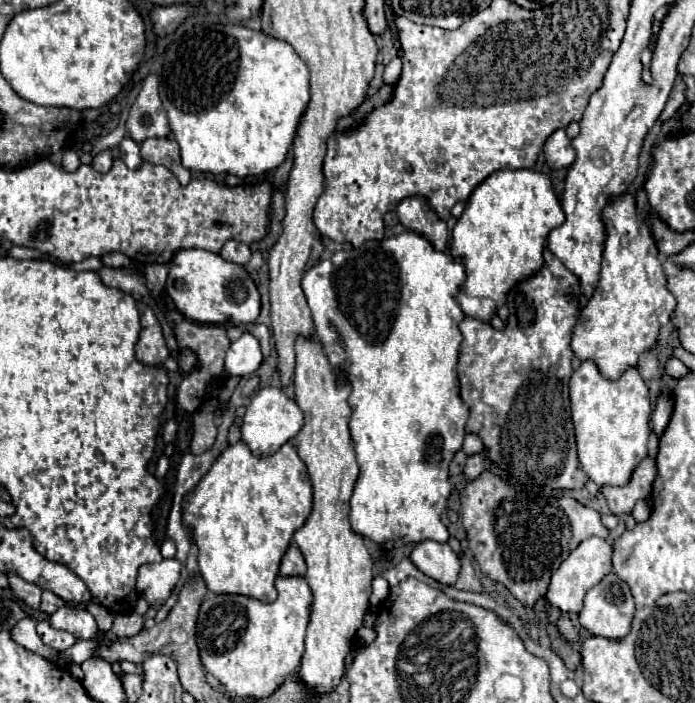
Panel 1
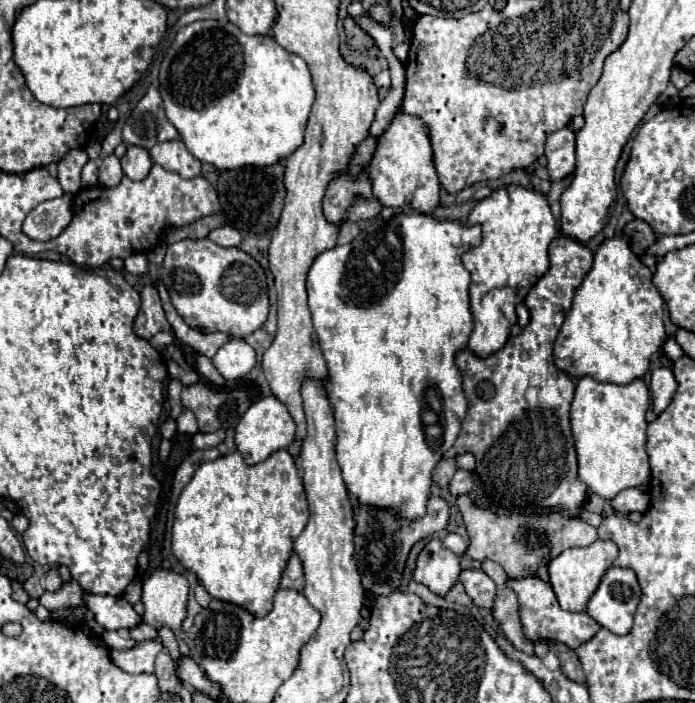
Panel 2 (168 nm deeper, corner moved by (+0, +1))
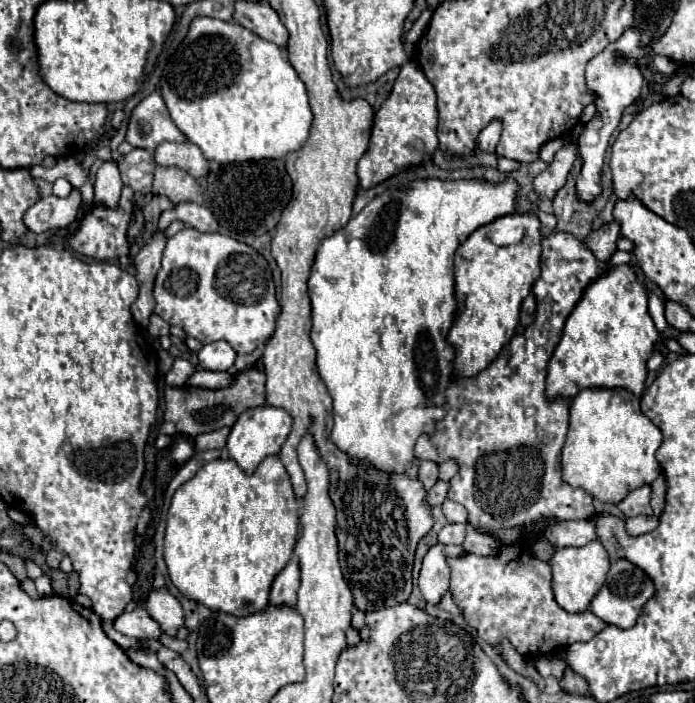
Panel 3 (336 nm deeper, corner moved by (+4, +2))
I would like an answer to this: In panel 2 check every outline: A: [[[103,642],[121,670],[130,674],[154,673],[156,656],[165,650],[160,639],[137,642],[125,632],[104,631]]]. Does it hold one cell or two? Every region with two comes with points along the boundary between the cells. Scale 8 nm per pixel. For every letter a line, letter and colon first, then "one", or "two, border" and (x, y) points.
A: two, border (137, 642), (128, 649), (110, 649)

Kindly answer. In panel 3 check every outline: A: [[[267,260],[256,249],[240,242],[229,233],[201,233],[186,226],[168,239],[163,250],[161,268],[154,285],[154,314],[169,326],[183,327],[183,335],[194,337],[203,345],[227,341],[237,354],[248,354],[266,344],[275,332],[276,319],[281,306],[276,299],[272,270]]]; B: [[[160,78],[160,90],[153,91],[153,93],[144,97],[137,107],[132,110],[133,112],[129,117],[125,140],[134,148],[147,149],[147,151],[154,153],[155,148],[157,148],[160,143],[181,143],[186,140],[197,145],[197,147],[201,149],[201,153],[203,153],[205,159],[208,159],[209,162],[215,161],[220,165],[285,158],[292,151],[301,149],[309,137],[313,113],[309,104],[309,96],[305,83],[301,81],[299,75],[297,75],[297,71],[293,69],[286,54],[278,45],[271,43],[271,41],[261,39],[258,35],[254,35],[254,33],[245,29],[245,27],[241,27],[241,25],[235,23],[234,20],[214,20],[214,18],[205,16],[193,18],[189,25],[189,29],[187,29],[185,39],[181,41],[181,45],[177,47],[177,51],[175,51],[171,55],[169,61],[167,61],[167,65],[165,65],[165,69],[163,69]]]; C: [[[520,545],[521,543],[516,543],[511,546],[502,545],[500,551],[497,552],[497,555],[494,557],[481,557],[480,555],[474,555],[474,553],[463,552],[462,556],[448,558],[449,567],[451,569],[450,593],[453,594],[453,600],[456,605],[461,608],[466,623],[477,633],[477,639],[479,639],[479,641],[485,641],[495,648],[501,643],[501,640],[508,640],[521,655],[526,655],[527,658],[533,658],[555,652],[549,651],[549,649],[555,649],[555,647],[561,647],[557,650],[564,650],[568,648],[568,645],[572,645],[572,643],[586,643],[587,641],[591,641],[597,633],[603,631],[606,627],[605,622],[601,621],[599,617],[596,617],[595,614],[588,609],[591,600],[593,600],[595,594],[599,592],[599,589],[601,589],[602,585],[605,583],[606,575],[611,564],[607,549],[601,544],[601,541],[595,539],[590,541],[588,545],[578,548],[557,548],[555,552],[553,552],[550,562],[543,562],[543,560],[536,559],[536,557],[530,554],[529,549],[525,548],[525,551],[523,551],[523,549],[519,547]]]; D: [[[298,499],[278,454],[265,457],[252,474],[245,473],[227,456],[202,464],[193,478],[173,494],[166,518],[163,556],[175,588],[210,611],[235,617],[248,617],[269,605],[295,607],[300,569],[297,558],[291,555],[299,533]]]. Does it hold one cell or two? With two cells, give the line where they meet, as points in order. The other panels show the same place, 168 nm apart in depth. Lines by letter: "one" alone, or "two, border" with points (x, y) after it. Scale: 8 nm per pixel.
A: one
B: two, border (159, 91), (162, 101), (168, 110), (168, 115), (186, 139)
C: two, border (550, 562), (551, 590), (554, 599), (569, 612), (581, 612), (587, 609)
D: two, border (292, 559), (272, 581), (268, 595), (270, 604)

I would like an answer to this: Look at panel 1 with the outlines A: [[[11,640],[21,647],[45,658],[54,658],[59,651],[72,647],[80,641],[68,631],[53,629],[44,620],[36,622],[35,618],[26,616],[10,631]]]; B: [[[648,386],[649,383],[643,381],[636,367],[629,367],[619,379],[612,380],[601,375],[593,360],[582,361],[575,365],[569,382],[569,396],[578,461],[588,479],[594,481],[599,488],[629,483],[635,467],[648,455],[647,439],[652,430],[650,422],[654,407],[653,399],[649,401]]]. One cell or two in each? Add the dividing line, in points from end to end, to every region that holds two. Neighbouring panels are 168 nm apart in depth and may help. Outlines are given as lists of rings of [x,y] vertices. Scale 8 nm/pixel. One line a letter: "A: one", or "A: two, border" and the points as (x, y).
A: two, border (38, 622), (35, 630), (40, 639), (47, 646), (58, 651)
B: one

